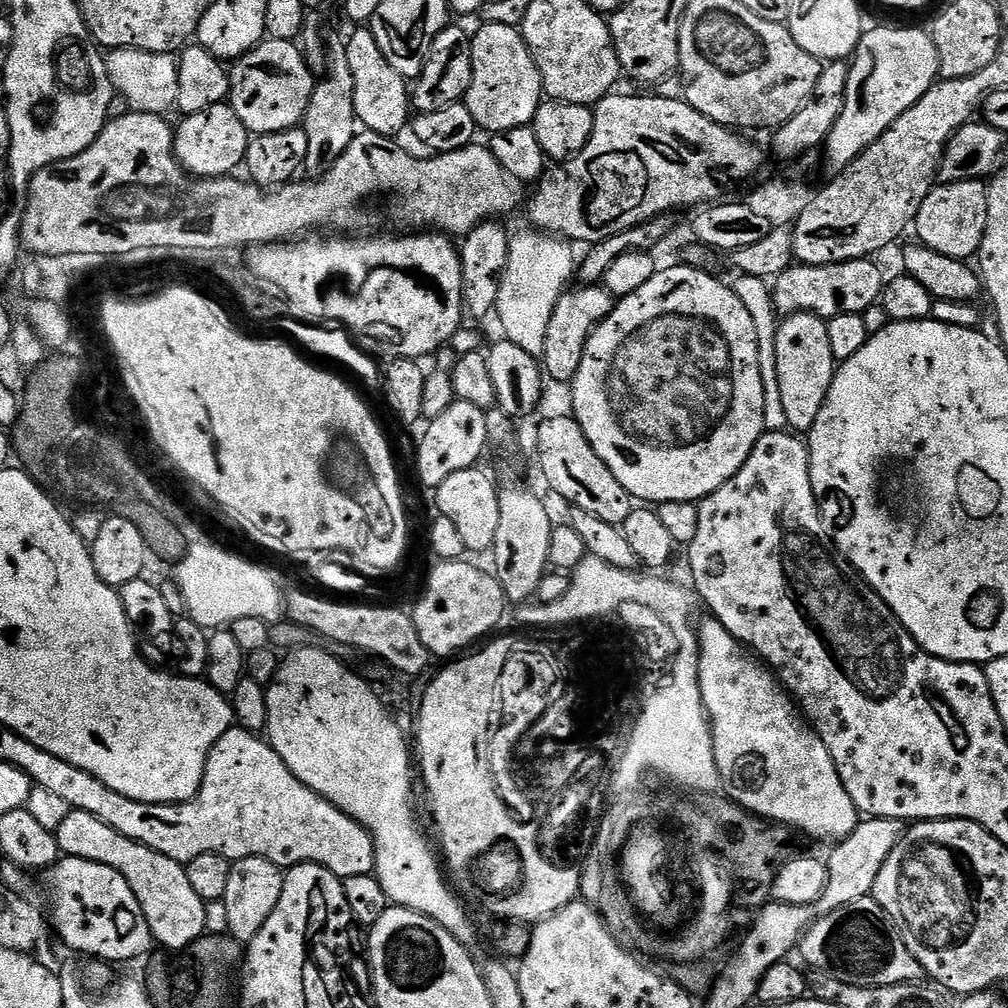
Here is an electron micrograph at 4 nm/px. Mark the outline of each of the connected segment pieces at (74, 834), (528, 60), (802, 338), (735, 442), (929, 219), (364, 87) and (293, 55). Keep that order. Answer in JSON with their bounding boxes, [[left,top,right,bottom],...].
[[55,810,208,950],[463,24,545,134],[776,312,838,434],[571,262,766,506],[914,180,988,261],[346,26,410,137],[230,39,314,136]]

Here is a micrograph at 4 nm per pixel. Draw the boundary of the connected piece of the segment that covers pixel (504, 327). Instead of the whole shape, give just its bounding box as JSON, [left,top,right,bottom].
[494,230,578,358]

